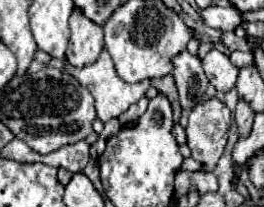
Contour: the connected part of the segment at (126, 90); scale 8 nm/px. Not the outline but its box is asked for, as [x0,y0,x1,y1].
[64,50,150,122]

